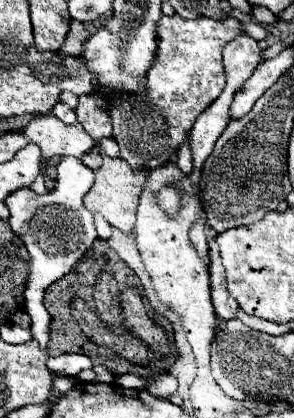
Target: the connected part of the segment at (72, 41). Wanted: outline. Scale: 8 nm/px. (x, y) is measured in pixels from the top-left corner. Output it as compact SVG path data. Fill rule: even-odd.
M73 20L71 30L67 32L67 38L65 38L59 54L61 56L81 56L81 48L83 48L85 40L89 40L89 32L87 32L85 24Z

